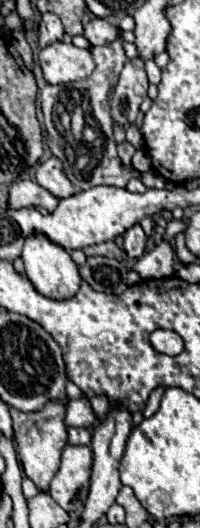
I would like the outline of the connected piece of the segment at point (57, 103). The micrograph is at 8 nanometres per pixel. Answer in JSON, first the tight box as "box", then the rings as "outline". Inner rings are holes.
{"box":[41,40,141,190],"outline":[[[115,40],[115,44],[95,46],[91,50],[95,60],[95,70],[89,78],[51,86],[47,84],[41,90],[41,108],[45,116],[45,130],[47,130],[47,146],[51,148],[53,156],[61,160],[67,178],[73,182],[75,190],[89,190],[99,184],[125,188],[131,178],[141,178],[141,172],[135,168],[123,166],[121,158],[115,150],[115,136],[113,136],[113,122],[111,122],[111,88],[115,88],[115,80],[119,80],[119,72],[127,62],[127,56],[121,48],[123,40]],[[81,116],[83,126],[75,128],[73,118]]]}

